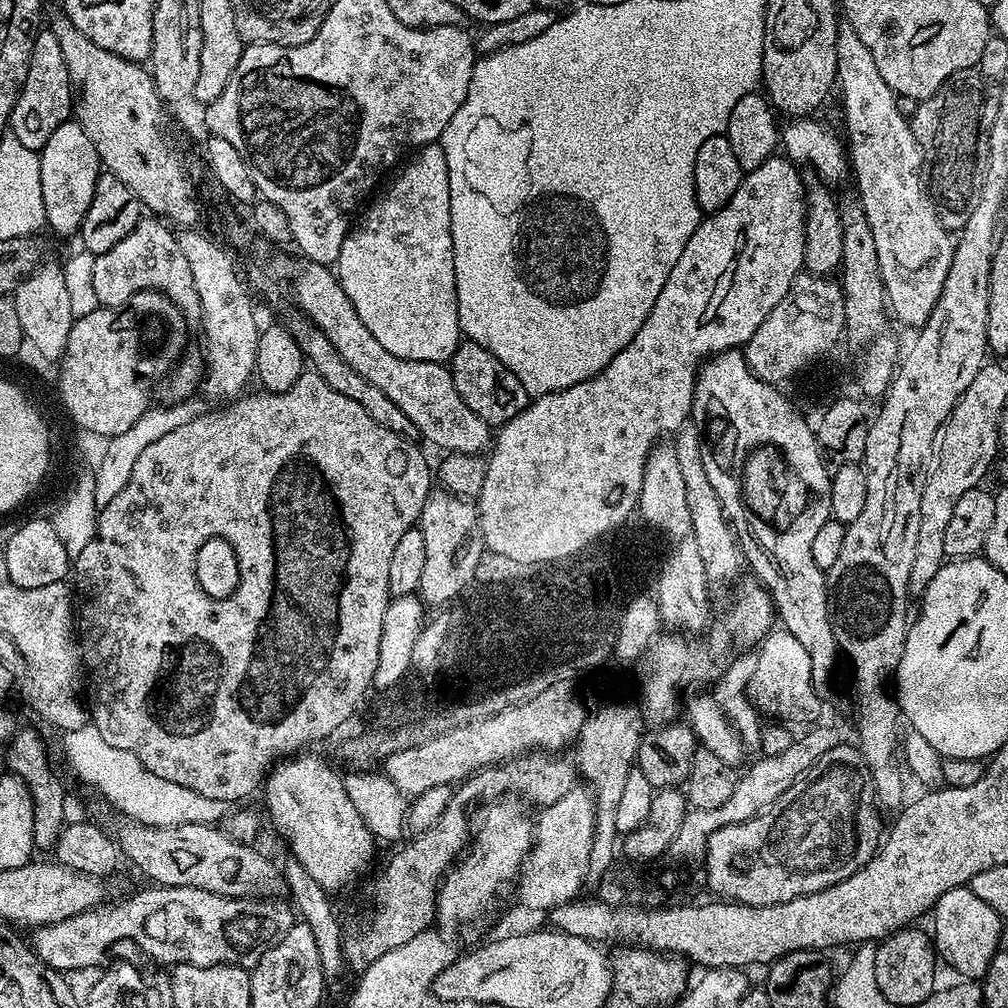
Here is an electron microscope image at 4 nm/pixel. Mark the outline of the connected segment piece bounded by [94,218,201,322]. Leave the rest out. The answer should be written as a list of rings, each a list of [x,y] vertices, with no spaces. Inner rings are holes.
[[[141,218],[138,226],[134,226],[134,230],[130,230],[122,242],[110,246],[106,254],[97,256],[94,262],[94,294],[98,294],[100,305],[122,308],[131,301],[134,294],[160,292],[170,297],[189,321],[199,321],[201,310],[198,291],[195,290],[189,263],[178,246],[176,235],[163,219]]]

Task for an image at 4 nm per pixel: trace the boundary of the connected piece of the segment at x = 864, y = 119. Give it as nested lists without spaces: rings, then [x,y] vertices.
[[[847,24],[839,28],[836,49],[836,76],[838,90],[842,92],[848,158],[858,184],[858,199],[877,247],[885,299],[898,322],[918,328],[928,320],[941,296],[955,243],[925,194],[923,156],[911,123],[898,111],[896,94],[883,81],[870,50]]]

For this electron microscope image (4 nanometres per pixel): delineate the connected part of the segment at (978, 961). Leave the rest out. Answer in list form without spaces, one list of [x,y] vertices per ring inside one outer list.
[[[968,886],[955,888],[938,898],[932,920],[934,947],[939,959],[944,960],[960,978],[982,978],[987,974],[990,962],[996,957],[1000,944],[1002,917],[986,902],[982,902]]]

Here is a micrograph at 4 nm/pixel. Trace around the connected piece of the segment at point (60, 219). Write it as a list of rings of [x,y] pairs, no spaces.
[[[69,118],[50,134],[50,142],[40,149],[39,157],[47,227],[52,227],[60,236],[75,237],[86,218],[86,210],[90,210],[90,198],[94,198],[94,186],[102,171],[98,150],[94,150],[94,142],[90,142],[80,123]]]

